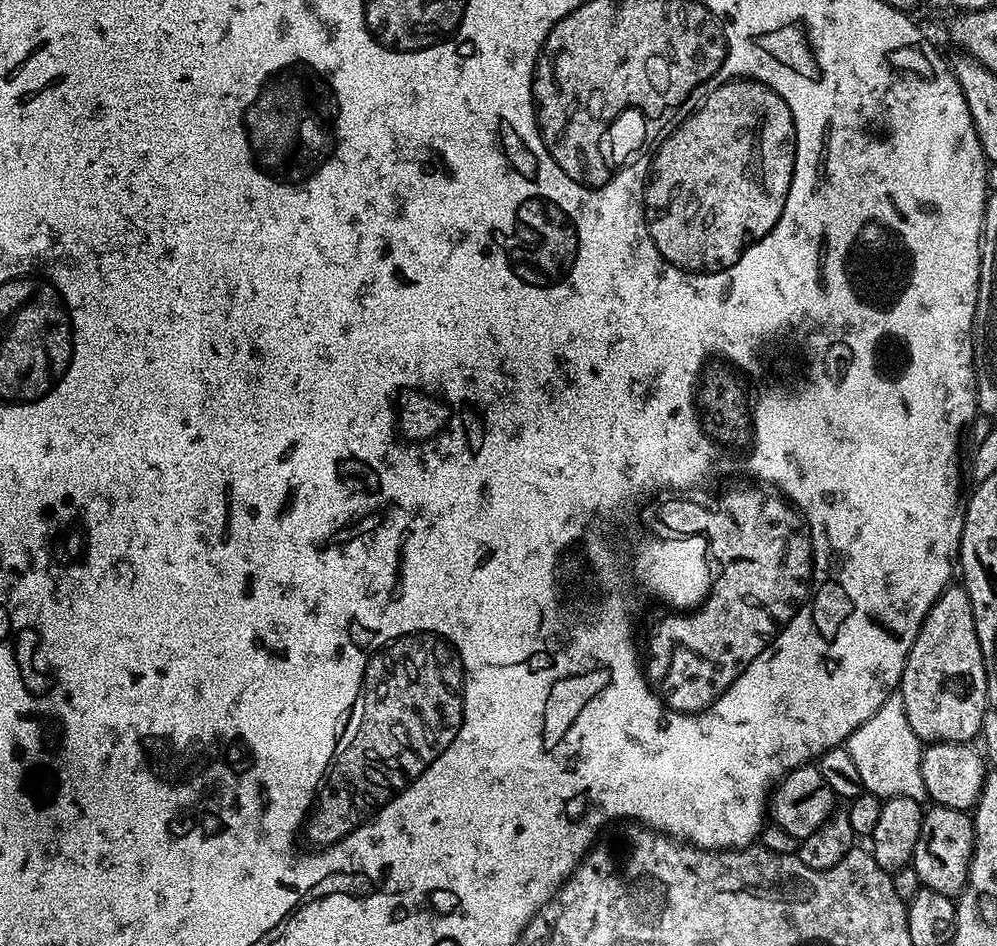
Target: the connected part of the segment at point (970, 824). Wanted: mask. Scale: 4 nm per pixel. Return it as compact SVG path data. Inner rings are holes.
M932 806L927 809L921 838L916 843L916 853L912 856L911 867L920 875L920 884L932 893L956 898L964 892L972 871L972 856L976 846L974 820L967 811L959 808Z

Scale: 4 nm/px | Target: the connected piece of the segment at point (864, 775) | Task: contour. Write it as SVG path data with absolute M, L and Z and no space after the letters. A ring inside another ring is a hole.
M898 690L889 693L883 706L851 733L846 747L858 768L861 785L869 793L884 800L896 796L914 798L921 802L927 799L921 766L924 744L910 726L905 712L905 700Z

